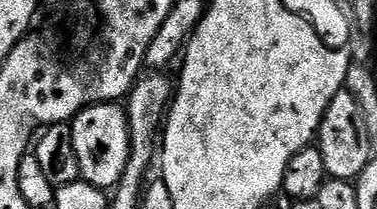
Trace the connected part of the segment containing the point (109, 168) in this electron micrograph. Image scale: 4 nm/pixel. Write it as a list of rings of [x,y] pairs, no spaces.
[[[117,103],[87,105],[73,118],[71,128],[75,156],[79,158],[80,180],[106,191],[116,189],[119,179],[123,179],[123,171],[127,171],[131,151],[128,112]]]

